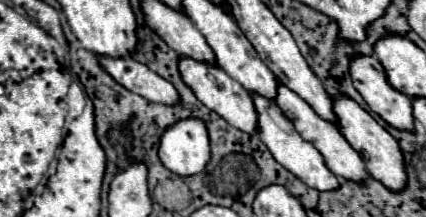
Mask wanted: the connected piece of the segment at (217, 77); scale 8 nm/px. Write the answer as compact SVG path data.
M181 57L179 71L181 71L183 81L193 89L193 93L197 95L197 99L205 107L209 107L211 111L215 111L217 115L221 115L227 123L231 123L239 131L245 131L249 135L257 133L257 111L253 107L253 97L237 81L233 81L221 67L209 67L203 61Z

